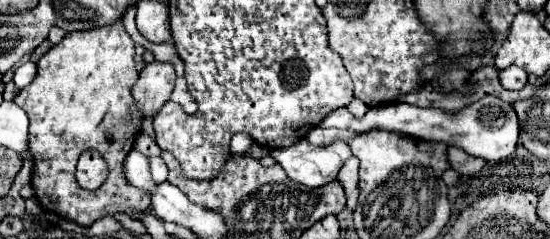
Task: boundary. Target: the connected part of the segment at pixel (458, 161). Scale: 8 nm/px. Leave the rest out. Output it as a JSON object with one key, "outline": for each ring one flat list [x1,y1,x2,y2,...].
{"outline":[[450,147,448,149,448,159,450,159,452,169,456,169,462,175,476,175,486,163,484,159,478,159,478,157,472,157,472,155,464,153,460,147]]}

